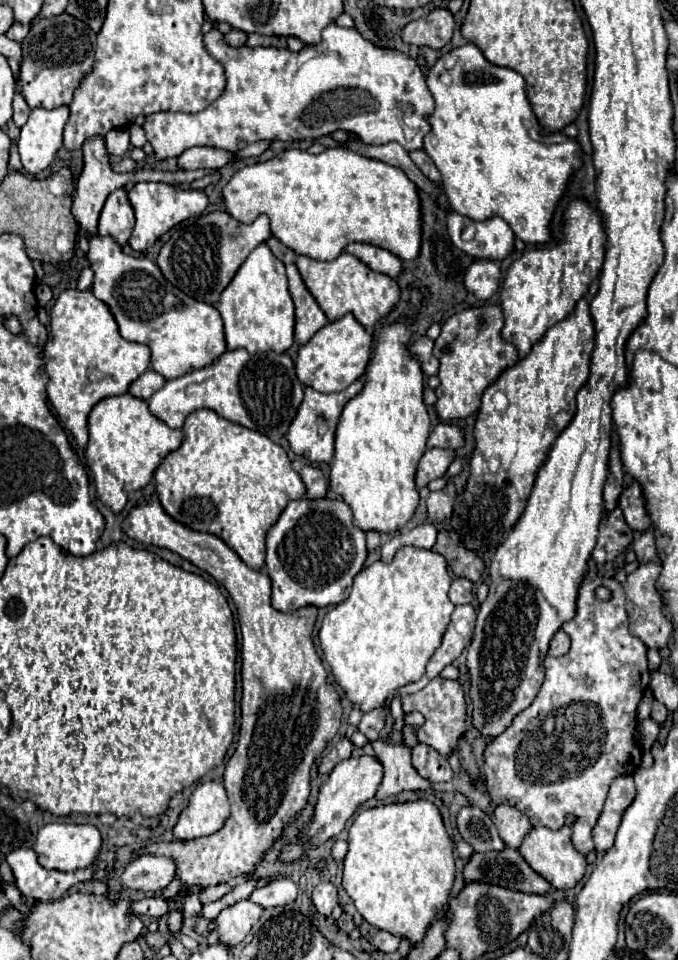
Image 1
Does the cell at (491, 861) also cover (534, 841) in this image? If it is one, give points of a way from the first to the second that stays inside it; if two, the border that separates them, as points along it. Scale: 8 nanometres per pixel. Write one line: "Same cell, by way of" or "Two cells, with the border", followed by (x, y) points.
Two cells, with the border (518, 849), (521, 856), (527, 861), (527, 864), (537, 874), (543, 876), (555, 890)

